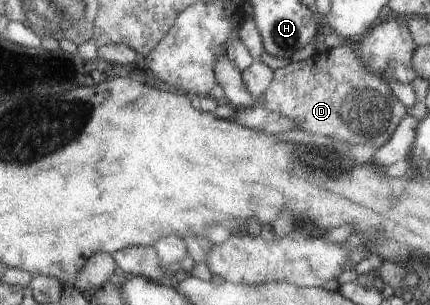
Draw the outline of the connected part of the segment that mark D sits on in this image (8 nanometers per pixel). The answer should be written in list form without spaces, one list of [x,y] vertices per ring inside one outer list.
[[[346,42],[337,48],[329,48],[321,53],[315,51],[306,59],[289,61],[287,65],[274,69],[271,83],[265,88],[262,96],[262,107],[265,110],[287,117],[299,131],[331,137],[343,143],[373,143],[377,148],[391,137],[395,127],[406,116],[406,107],[392,94],[388,83],[363,69],[353,48]]]

